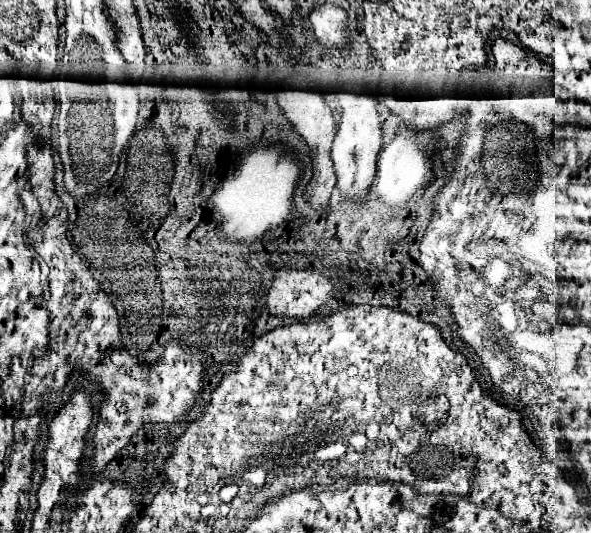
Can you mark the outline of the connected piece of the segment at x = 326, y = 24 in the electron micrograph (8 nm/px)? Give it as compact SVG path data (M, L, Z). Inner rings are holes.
M321 4L309 16L317 40L327 48L341 48L347 40L347 12L335 4Z

